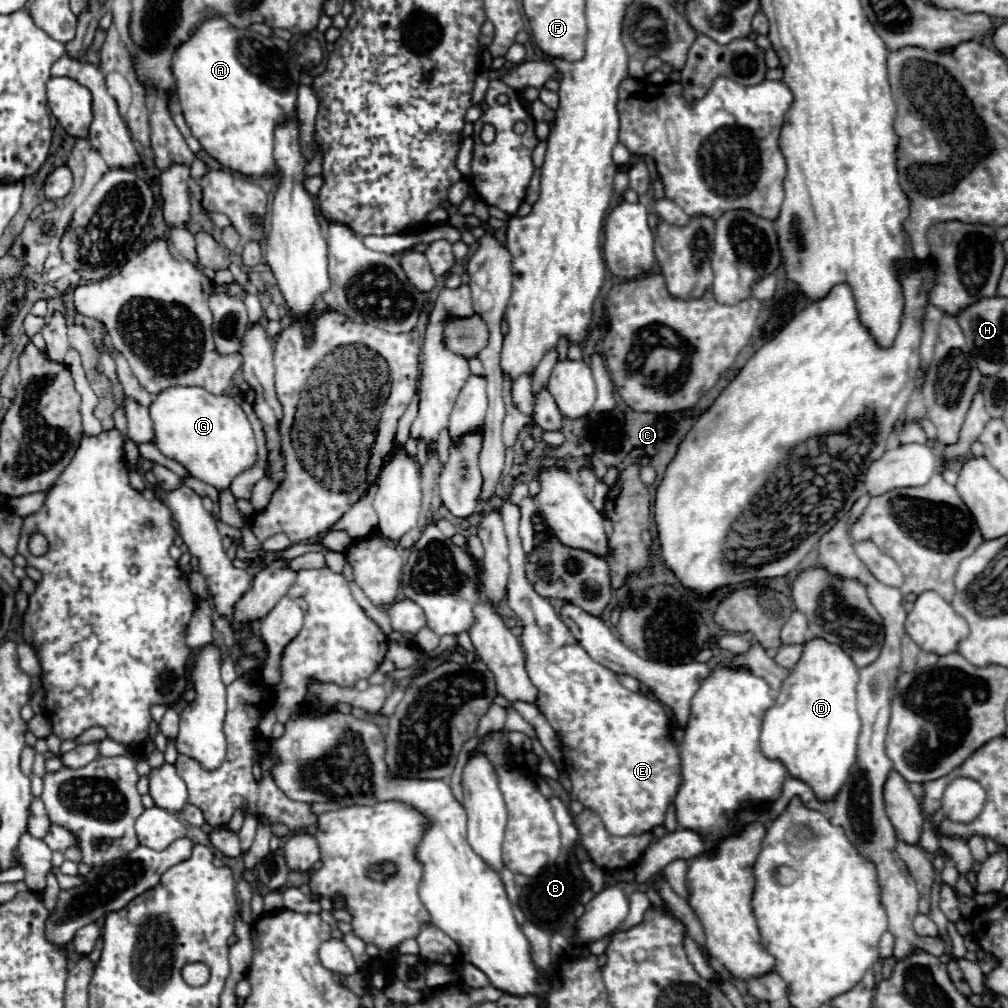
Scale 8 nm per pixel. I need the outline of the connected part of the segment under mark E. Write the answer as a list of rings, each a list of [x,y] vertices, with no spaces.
[[[504,497],[502,505],[504,527],[510,545],[510,579],[508,579],[508,605],[522,623],[522,647],[526,653],[526,671],[532,685],[538,689],[536,707],[550,721],[552,729],[562,741],[562,757],[572,781],[572,799],[578,799],[584,807],[594,809],[606,829],[612,835],[638,835],[650,831],[654,825],[664,823],[668,805],[672,803],[680,785],[680,757],[676,745],[670,741],[668,719],[662,703],[648,699],[646,695],[624,689],[616,675],[590,659],[590,655],[578,645],[568,627],[560,621],[548,599],[540,597],[524,575],[524,549],[518,535],[520,507]]]

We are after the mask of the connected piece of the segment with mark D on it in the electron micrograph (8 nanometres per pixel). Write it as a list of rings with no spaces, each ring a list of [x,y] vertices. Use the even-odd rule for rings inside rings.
[[[812,639],[804,647],[800,663],[796,663],[792,675],[784,681],[776,705],[764,715],[760,737],[764,755],[772,761],[780,761],[794,779],[808,783],[822,803],[836,801],[858,759],[862,729],[858,714],[858,681],[860,669],[856,669],[840,647],[824,643],[824,639]]]

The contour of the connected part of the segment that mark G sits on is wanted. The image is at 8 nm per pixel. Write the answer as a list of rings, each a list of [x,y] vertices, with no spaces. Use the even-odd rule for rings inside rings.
[[[168,387],[160,391],[150,409],[154,445],[170,459],[182,463],[192,477],[224,491],[232,479],[256,463],[256,441],[240,405],[228,395],[212,395],[202,387]]]

